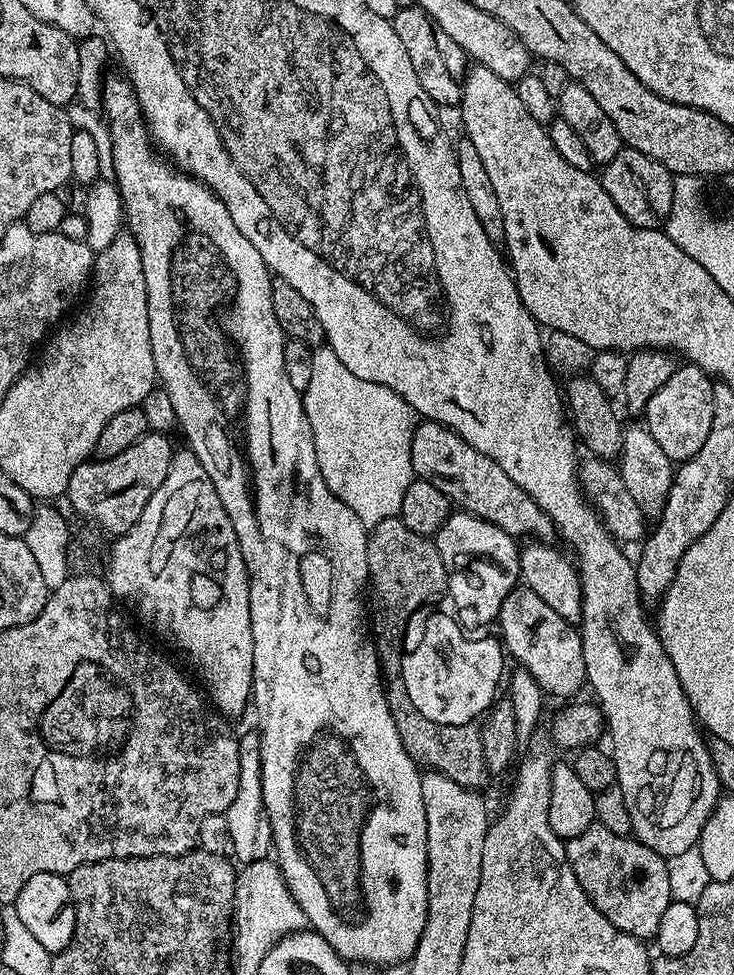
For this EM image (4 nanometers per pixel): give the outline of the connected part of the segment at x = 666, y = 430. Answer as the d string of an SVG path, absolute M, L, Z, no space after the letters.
M685 363L677 367L674 374L666 381L666 386L650 398L644 408L643 417L648 418L646 427L654 441L673 462L683 462L694 458L698 450L706 443L710 435L710 426L714 423L714 380L708 373L701 370L696 364Z

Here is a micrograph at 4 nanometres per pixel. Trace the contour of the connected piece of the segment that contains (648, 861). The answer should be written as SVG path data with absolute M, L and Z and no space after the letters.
M598 823L567 841L566 847L568 861L582 890L586 890L600 913L618 930L634 938L645 942L655 938L662 913L673 901L667 859L632 836L614 834L614 830L606 830L606 826Z

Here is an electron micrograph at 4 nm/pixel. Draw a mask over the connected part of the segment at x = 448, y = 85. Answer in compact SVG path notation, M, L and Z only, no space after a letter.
M419 6L401 7L391 21L398 38L402 38L402 46L406 46L406 54L410 54L414 74L418 74L418 82L422 86L422 90L426 90L433 105L459 105L460 95L464 92L466 75L466 67L464 68L466 57L462 46L458 46L458 42L454 42L454 38L450 38L450 34L446 34L446 30L439 28Z

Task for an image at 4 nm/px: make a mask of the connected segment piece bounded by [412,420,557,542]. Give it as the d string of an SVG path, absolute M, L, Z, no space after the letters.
M433 420L417 423L412 439L414 449L414 472L421 480L430 480L453 505L463 511L473 512L478 518L506 530L506 534L517 538L539 538L551 541L557 535L551 518L522 488L510 480L506 470L486 454L474 450L470 442L452 432L445 424L436 424Z

